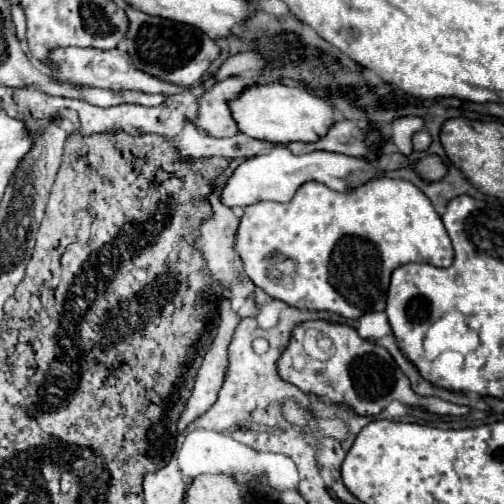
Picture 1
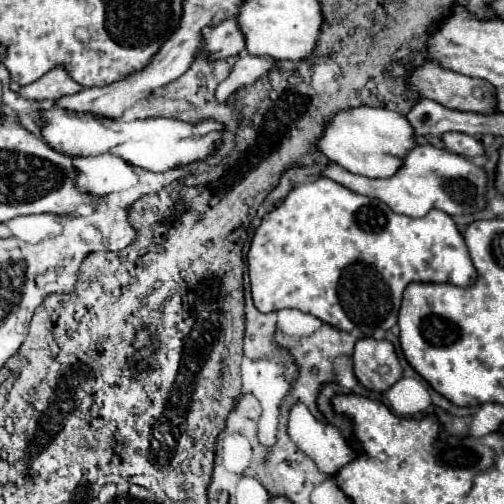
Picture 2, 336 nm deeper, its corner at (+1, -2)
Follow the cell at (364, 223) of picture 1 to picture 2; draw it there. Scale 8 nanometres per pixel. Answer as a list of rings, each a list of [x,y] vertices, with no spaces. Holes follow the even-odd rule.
[[[318,178],[310,184],[294,184],[280,206],[262,218],[248,250],[248,276],[252,300],[260,312],[296,308],[314,314],[334,328],[346,332],[358,328],[364,336],[372,336],[374,328],[390,330],[396,324],[402,292],[410,282],[450,282],[454,286],[470,286],[476,280],[476,270],[450,214],[438,208],[432,208],[422,218],[396,214],[376,198],[354,194],[328,178]],[[436,248],[452,250],[442,254],[438,268],[432,266]]]

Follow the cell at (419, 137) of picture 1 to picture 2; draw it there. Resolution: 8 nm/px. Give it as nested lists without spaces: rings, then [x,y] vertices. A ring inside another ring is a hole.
[[[444,132],[442,136],[442,144],[448,152],[454,152],[454,154],[460,154],[460,156],[480,156],[484,152],[480,140],[476,140],[474,136],[468,136],[468,134],[462,134],[462,132]]]

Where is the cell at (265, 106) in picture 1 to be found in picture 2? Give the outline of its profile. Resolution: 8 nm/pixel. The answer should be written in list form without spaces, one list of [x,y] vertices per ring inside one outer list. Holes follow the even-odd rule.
[[[370,106],[338,110],[326,120],[322,136],[316,140],[316,148],[330,162],[340,164],[352,174],[368,178],[388,178],[390,174],[394,174],[402,162],[402,156],[414,146],[414,132],[402,114]]]

